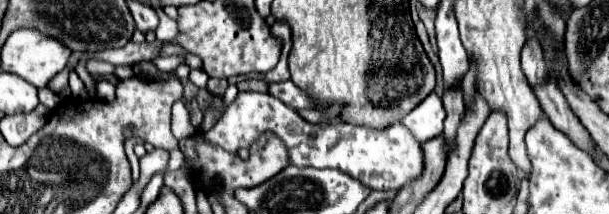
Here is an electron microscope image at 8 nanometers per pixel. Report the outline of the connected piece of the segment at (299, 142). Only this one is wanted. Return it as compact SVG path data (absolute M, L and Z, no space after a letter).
M239 93L237 99L227 107L227 113L207 131L205 139L213 145L219 145L231 153L237 153L239 147L247 147L263 131L273 131L279 135L289 151L289 161L297 167L317 167L317 169L341 169L351 177L365 183L369 189L389 191L401 189L411 183L423 171L423 151L421 143L407 133L401 123L393 123L385 129L373 129L365 125L351 123L307 123L291 107L283 105L269 93Z

